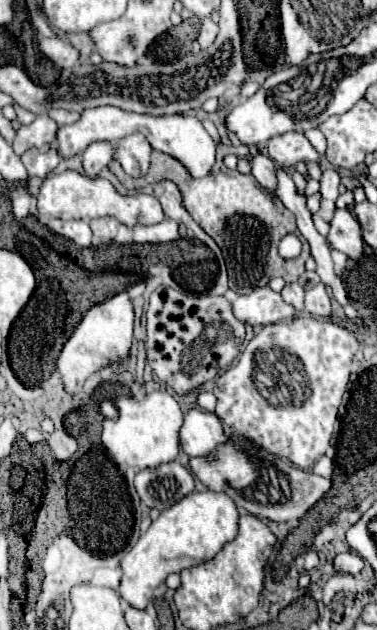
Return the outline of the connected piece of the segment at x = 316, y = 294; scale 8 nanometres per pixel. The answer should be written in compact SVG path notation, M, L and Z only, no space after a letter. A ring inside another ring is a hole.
M319 283L319 285L315 285L313 289L307 291L305 309L313 317L329 317L331 315L331 299L329 299L327 289L325 289L323 283Z

